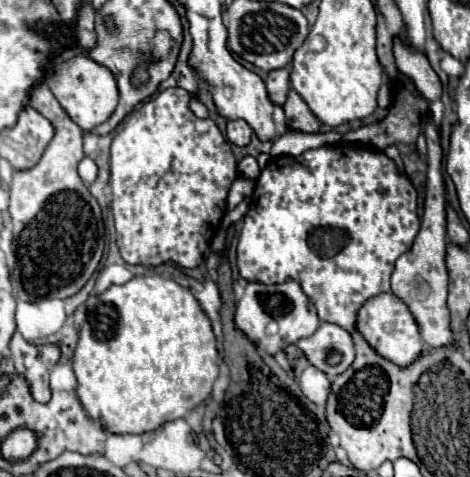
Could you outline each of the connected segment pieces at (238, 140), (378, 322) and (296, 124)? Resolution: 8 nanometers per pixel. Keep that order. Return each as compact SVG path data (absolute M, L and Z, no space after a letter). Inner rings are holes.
M229 121L227 123L227 139L237 145L237 147L245 147L249 145L251 141L251 135L253 135L253 129L245 123L245 121Z
M379 293L367 299L357 313L355 327L381 357L387 357L399 367L407 367L421 357L423 341L419 337L419 325L415 325L415 317L411 317L407 305L403 305L403 301L399 301L399 297L395 297L393 293Z
M291 89L287 95L287 103L283 105L285 115L289 119L291 129L297 129L301 133L317 133L319 131L319 119L309 111L307 103Z

